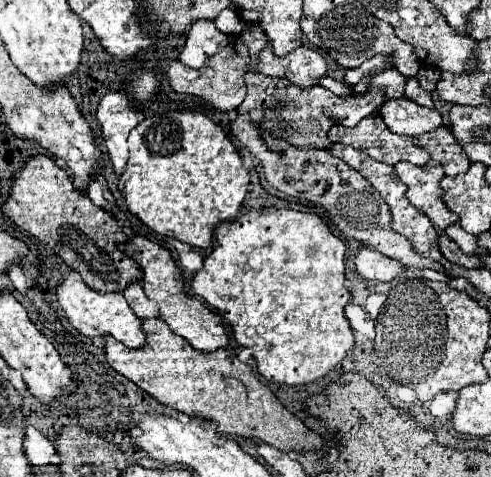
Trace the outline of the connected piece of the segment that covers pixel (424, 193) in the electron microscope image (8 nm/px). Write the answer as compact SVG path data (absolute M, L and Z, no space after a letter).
M402 161L394 169L398 179L408 185L408 193L406 193L408 201L416 209L420 209L424 215L428 215L438 235L442 235L446 227L458 223L458 215L452 213L442 201L440 181L444 177L444 169L440 165L424 169L424 167L414 167Z

